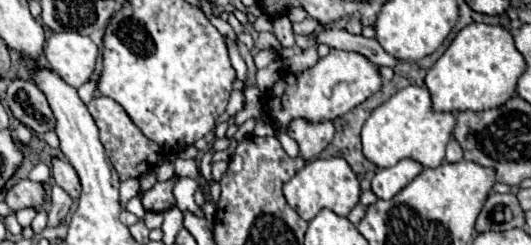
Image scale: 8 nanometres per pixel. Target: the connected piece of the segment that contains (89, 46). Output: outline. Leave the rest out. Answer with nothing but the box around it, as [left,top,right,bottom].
[44,32,98,88]

